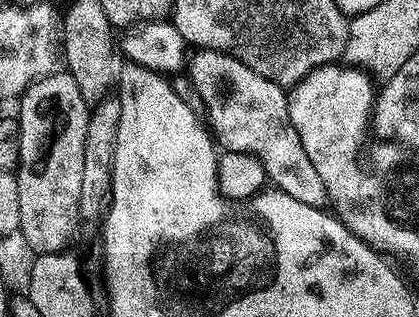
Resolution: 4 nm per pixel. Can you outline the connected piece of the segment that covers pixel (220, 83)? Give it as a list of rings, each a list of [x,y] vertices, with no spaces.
[[[198,49],[194,54],[197,55],[187,62],[187,77],[203,100],[204,115],[209,116],[207,126],[216,145],[222,151],[254,154],[263,164],[266,179],[276,189],[303,204],[324,207],[327,199],[323,179],[303,149],[295,124],[291,124],[289,95],[283,87],[221,50]]]

